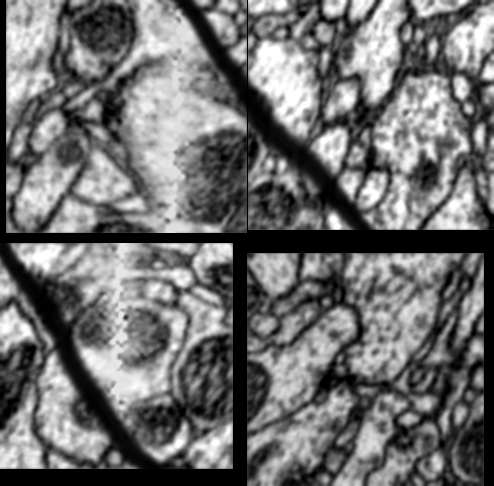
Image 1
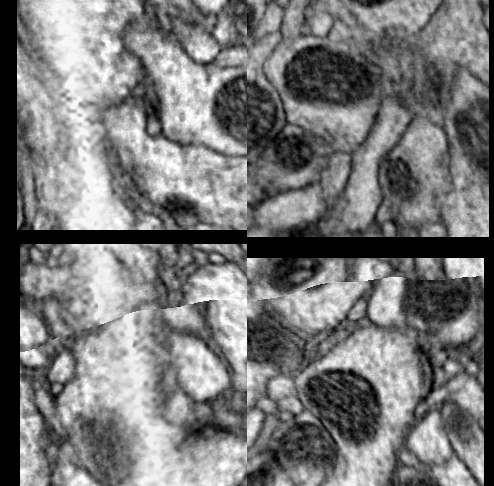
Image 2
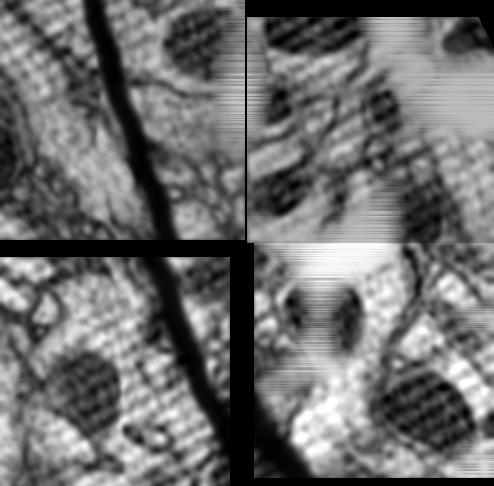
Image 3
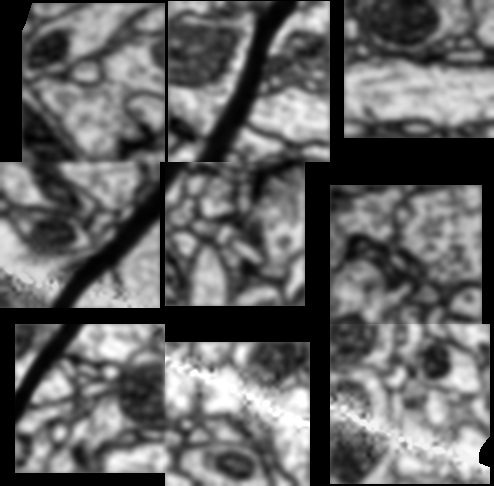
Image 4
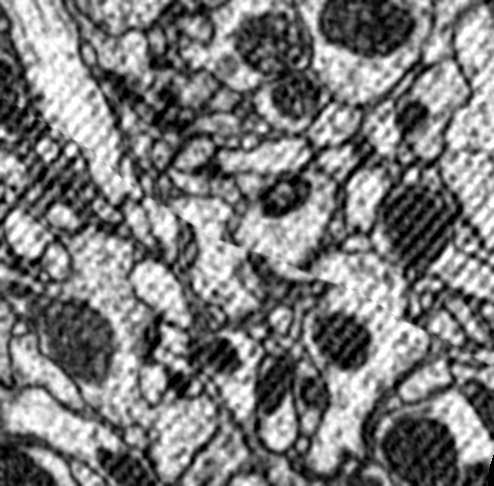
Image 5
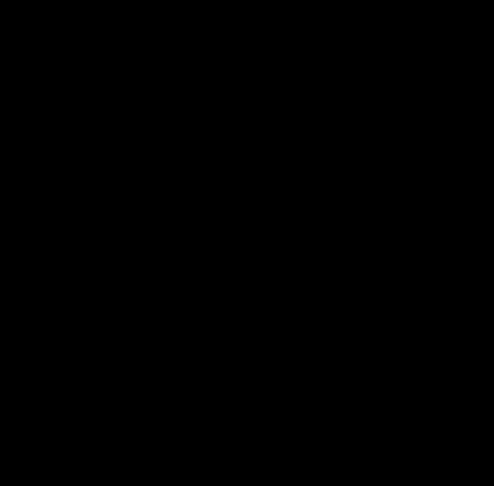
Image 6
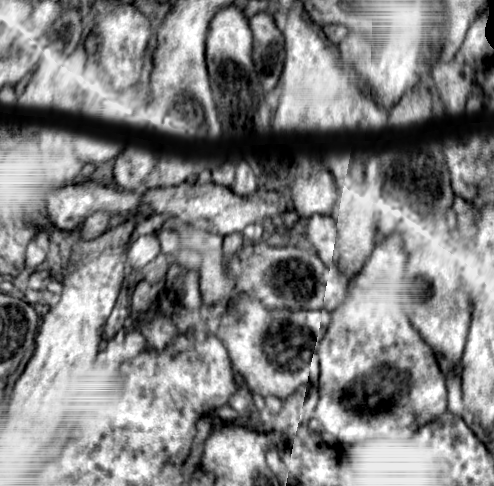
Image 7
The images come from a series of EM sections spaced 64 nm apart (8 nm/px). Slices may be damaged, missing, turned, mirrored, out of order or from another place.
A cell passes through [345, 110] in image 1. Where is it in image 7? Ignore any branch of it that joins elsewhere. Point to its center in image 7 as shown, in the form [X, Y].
[95, 225]

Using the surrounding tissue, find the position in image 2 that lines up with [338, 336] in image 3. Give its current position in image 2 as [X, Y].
[355, 418]

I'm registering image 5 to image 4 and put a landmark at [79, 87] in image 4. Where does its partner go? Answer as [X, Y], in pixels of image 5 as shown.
[156, 437]

